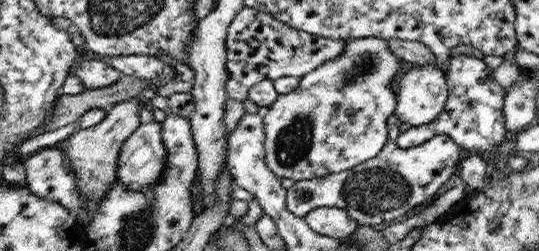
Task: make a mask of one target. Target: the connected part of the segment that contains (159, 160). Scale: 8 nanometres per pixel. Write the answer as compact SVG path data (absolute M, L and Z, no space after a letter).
M152 121L150 123L140 123L136 131L123 145L120 151L118 163L118 180L124 184L124 188L132 188L135 192L147 192L149 189L161 181L167 172L170 153L167 151L166 142L163 141L162 124Z

